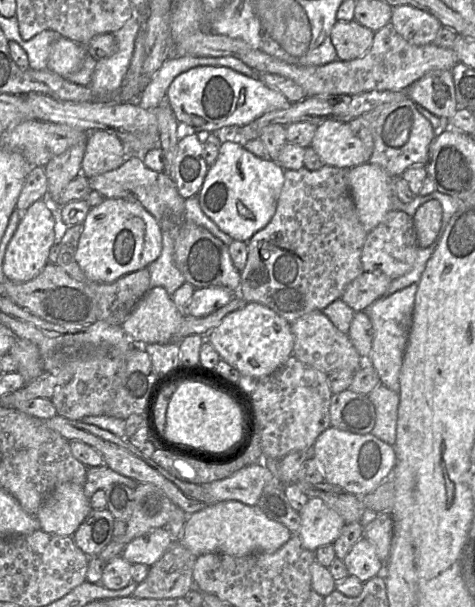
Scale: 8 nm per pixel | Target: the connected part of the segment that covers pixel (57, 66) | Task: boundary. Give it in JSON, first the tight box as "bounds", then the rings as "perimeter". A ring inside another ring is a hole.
{"bounds":[47,37,87,78],"perimeter":[[[59,37],[51,44],[47,69],[67,78],[79,68],[87,54],[87,45]]]}

